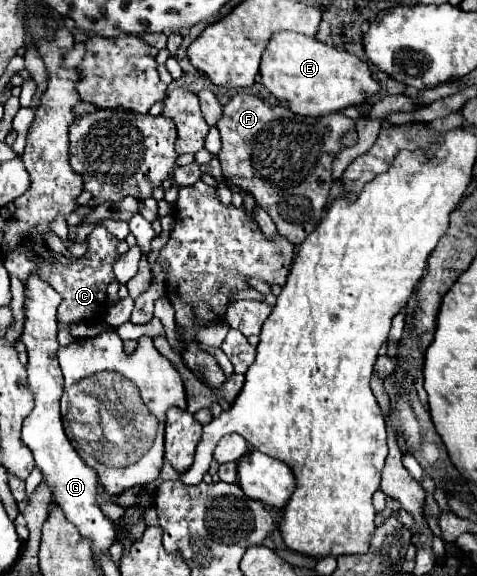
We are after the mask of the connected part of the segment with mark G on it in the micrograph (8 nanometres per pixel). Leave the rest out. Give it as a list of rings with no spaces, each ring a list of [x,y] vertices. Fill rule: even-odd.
[[[32,273],[26,279],[26,301],[24,301],[24,311],[26,311],[26,323],[24,323],[24,333],[22,341],[28,351],[28,383],[34,393],[36,405],[32,413],[24,419],[22,427],[22,441],[28,445],[28,449],[34,455],[36,467],[42,469],[44,479],[50,485],[52,497],[56,499],[58,507],[64,511],[66,519],[78,527],[82,537],[88,537],[92,541],[92,551],[98,557],[104,553],[112,541],[114,541],[114,525],[108,521],[108,517],[102,513],[102,509],[96,503],[96,487],[98,487],[98,475],[94,469],[90,469],[74,451],[70,445],[62,419],[60,419],[60,397],[62,397],[62,371],[58,365],[58,319],[56,319],[56,309],[62,301],[62,295],[56,293],[46,281],[38,277],[38,273]]]

